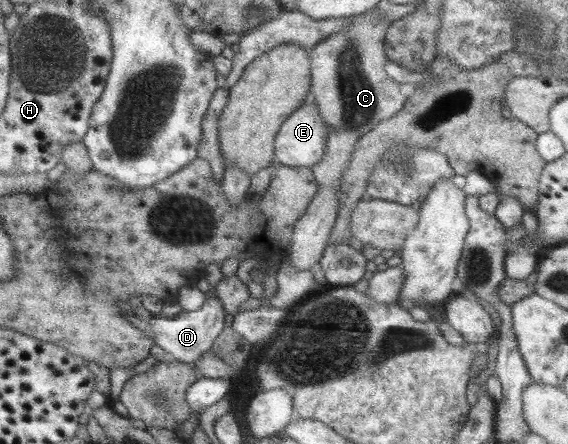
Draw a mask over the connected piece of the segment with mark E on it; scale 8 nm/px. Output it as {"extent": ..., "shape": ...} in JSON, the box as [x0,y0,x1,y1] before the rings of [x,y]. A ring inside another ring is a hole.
{"extent":[274,93,328,168],"shape":[[[308,93],[304,102],[282,121],[274,139],[274,159],[281,166],[289,168],[311,168],[317,165],[324,152],[324,137],[328,134],[324,121],[318,116],[314,106],[313,96]]]}

